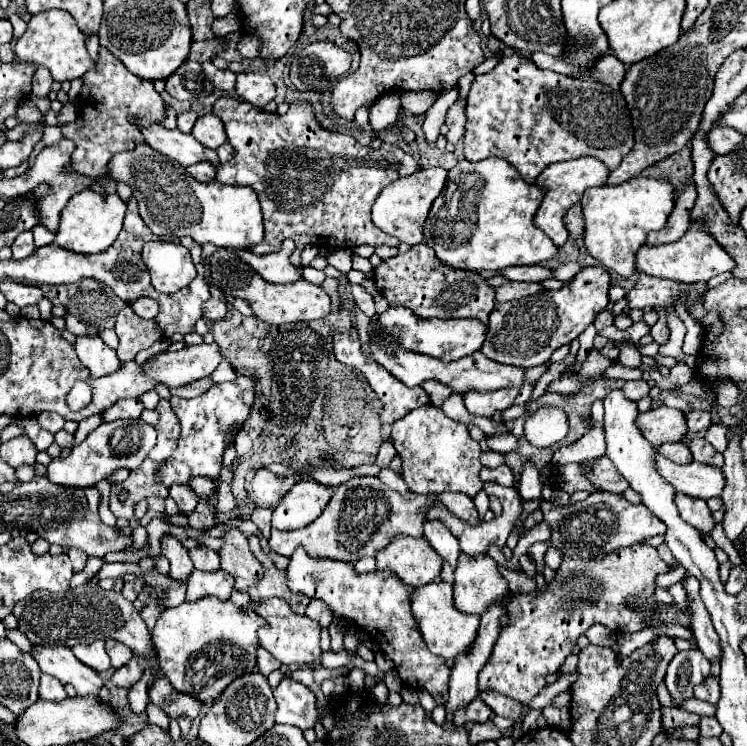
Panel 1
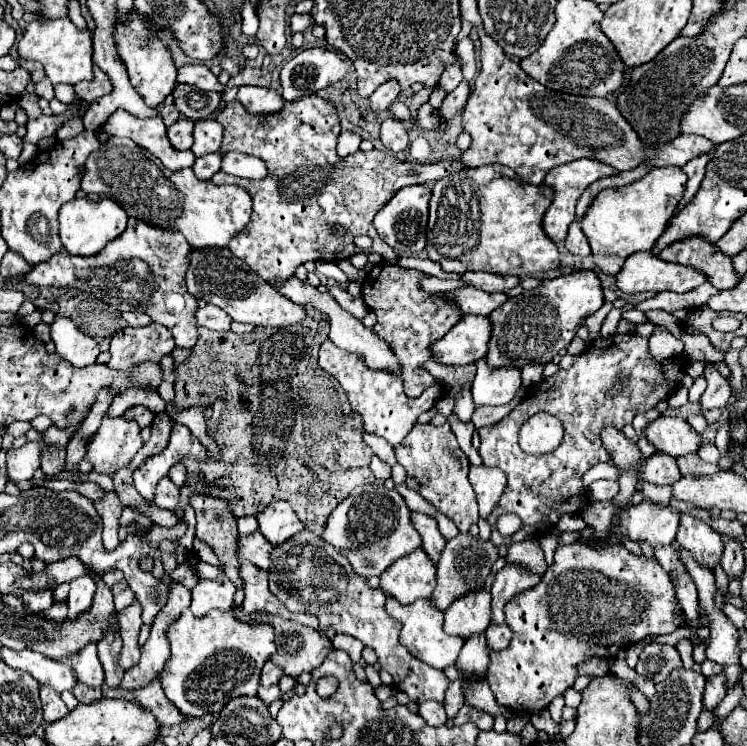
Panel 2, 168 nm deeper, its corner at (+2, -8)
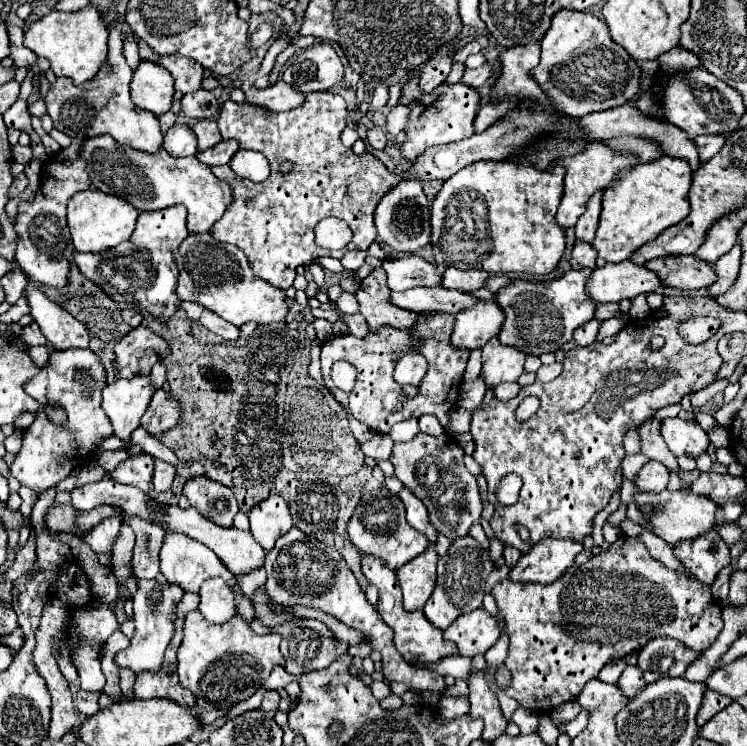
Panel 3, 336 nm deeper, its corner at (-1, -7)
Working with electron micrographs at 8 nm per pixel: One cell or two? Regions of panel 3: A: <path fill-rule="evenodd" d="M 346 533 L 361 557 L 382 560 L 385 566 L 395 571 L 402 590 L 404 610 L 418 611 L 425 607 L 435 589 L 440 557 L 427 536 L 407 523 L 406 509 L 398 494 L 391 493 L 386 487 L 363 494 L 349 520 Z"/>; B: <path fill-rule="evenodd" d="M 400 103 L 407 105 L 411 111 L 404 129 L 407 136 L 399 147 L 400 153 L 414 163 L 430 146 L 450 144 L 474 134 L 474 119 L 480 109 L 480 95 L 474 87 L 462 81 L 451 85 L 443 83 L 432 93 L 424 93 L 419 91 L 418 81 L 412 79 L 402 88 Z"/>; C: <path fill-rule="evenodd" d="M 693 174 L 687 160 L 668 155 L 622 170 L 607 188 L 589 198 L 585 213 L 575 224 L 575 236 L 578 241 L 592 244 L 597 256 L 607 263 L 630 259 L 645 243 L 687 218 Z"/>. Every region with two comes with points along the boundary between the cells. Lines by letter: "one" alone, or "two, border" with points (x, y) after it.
A: two, border (429, 544), (422, 552), (409, 559), (396, 571)
B: one
C: two, border (604, 189), (598, 216), (592, 243)

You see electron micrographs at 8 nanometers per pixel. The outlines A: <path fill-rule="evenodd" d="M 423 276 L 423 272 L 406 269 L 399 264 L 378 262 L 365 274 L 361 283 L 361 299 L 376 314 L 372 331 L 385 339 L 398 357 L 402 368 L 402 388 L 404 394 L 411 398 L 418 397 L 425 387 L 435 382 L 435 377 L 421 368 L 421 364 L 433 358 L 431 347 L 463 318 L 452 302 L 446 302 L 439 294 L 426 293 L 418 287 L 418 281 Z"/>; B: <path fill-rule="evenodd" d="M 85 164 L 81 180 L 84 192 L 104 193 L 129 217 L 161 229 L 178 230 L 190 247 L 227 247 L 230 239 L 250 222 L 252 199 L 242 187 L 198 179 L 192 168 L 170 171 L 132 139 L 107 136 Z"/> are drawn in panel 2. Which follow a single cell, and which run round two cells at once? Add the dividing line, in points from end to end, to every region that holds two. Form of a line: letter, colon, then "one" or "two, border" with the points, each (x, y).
A: one
B: one

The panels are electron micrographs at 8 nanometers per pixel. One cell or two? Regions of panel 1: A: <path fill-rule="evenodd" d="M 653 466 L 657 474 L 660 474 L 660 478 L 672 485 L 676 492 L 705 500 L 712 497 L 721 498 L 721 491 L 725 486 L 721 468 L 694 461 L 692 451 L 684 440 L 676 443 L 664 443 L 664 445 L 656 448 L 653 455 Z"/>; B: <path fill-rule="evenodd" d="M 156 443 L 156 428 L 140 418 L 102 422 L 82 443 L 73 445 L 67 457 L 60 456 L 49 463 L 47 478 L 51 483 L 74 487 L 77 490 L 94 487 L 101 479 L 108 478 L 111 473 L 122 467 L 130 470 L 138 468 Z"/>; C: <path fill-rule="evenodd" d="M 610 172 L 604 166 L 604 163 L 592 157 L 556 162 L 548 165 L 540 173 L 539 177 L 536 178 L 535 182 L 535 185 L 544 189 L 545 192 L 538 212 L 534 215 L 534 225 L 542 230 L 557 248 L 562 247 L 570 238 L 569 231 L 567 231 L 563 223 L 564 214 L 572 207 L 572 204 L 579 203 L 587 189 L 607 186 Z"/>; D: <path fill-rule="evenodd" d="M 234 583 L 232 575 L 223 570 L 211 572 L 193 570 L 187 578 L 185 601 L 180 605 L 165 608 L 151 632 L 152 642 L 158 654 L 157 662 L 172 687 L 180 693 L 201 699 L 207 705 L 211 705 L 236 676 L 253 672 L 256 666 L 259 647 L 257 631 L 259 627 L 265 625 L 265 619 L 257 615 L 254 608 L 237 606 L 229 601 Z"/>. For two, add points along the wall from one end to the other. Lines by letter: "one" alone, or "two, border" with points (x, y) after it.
A: two, border (656, 450), (674, 462), (686, 463), (693, 460)
B: one
C: one
D: two, border (185, 600), (195, 600), (209, 595), (228, 600)

